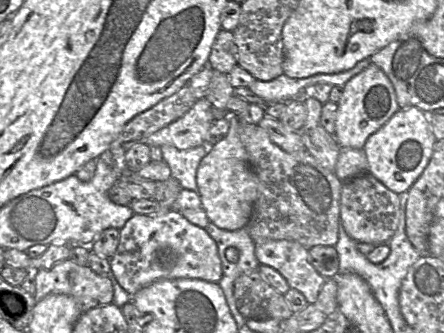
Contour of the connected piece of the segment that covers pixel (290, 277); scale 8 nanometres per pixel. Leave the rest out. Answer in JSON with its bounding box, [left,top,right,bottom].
[255,240,326,304]

